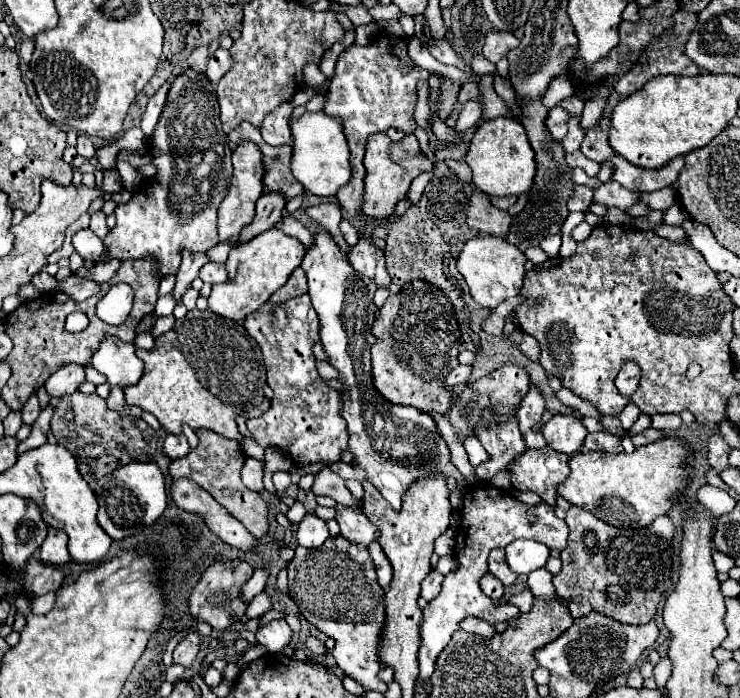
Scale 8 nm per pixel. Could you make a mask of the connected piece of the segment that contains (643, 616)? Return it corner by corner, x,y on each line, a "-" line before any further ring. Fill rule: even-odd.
573,505
567,511
565,523
571,535
569,545
561,553
563,569
551,579
555,593
565,601
585,597
597,613
629,625
647,623
655,617
661,597
671,589
673,521
663,515
643,529
617,529
-
575,551
581,551
583,559
575,557

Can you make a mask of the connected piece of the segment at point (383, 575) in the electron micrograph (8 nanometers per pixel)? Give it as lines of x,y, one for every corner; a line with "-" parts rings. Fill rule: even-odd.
371,543
371,545
369,545
369,553
371,553
371,559
373,559
373,563
375,563
377,581
379,581
379,585
381,585
383,589
387,589
389,583
391,583
391,579
393,579
393,567
391,567
391,563
389,563
389,559
387,559
387,555
383,553
383,549
381,549
379,543

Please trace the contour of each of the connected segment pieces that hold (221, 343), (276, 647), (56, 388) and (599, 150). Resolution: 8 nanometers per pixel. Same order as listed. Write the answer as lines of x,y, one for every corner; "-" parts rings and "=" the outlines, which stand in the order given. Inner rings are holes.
199,309
187,311
187,315
179,319
171,331
159,335
157,341
159,343
155,345
155,351
137,349
139,359
145,363
145,371
137,385
123,389
125,401
153,413
167,433
177,435
181,433
183,425
189,425
191,429
209,429
229,439
235,439
237,443
243,443
245,437
239,433
235,419
237,415
251,411
265,399
265,363
257,341
245,331
241,323
=
275,619
257,631
257,643
267,649
267,653
281,653
293,639
293,629
285,619
=
71,363
71,365
65,365
59,371
55,371
45,381
45,389
51,397
63,397
63,395
75,393
79,389
79,385
83,385
83,383
85,383
85,367
=
601,119
595,129
585,133
585,139
581,143
581,153
587,159
603,163
605,159
611,159
617,155
609,145
609,129
611,129
609,119

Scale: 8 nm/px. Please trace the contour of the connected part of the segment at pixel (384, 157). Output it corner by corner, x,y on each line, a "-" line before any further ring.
375,133
369,137
367,141
367,149
365,149
365,169
367,169
367,177
365,177
365,203
363,203
363,215
371,217
371,219
387,219
393,213
393,207
399,199
403,199
409,191
411,181
423,173
423,171
431,171
433,165
429,159
421,157
421,149
419,149
419,141
417,137
411,133
407,135
407,151
401,151
403,143
393,143
387,133

